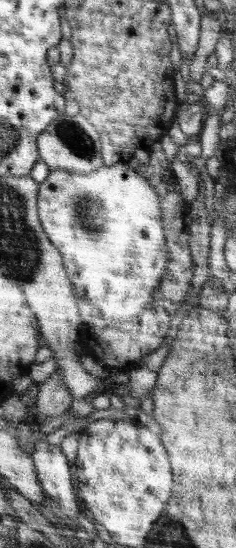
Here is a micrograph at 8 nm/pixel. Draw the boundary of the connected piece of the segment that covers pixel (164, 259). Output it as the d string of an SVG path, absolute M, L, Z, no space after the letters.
M136 162L102 166L89 174L54 171L40 184L37 210L41 226L49 240L64 256L66 270L73 284L73 294L90 300L102 313L107 323L125 323L134 320L144 306L150 306L154 288L164 280L170 262L161 196L145 176L138 172Z

